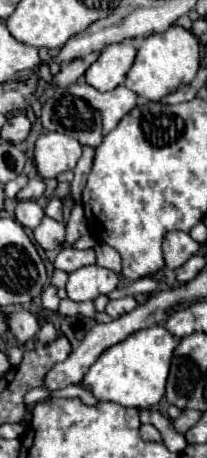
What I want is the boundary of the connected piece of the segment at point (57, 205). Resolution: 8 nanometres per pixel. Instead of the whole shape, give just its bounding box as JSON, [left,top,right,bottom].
[45,198,63,220]

